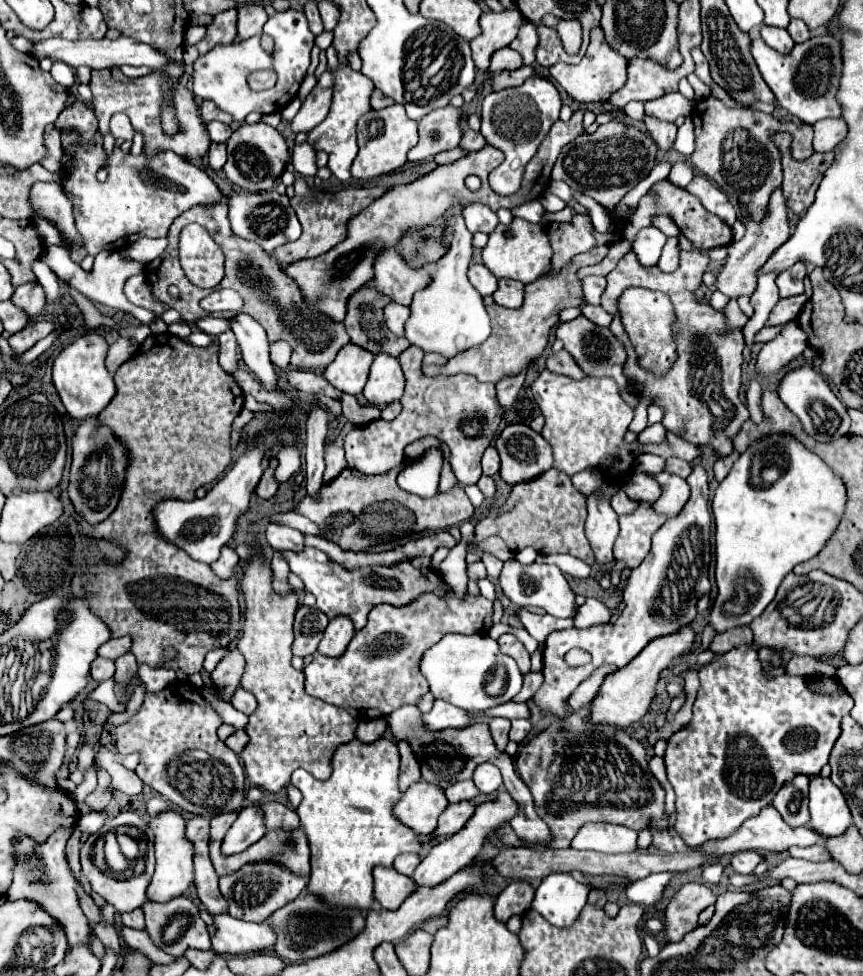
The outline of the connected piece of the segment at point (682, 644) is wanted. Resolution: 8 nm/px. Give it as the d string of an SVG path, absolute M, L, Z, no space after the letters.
M685 626L681 628L681 632L673 632L671 636L659 636L659 640L651 640L625 668L607 674L595 698L587 704L589 722L609 724L615 728L627 728L639 722L647 714L649 704L655 698L655 688L661 670L665 670L675 658L687 654L693 646L693 640L695 640L695 632L691 630L691 626Z

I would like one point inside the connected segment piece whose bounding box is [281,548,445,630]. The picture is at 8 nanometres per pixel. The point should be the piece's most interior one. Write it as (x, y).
(338, 591)

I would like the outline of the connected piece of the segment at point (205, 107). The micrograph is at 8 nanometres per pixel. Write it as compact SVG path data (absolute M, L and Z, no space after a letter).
M203 100L201 116L203 116L205 122L213 122L213 120L219 120L219 122L225 122L225 124L233 122L233 116L229 116L227 112L221 112L211 100Z

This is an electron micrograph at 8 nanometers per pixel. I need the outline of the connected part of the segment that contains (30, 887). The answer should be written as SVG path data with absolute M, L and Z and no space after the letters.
M77 824L67 830L57 828L57 832L53 832L53 836L49 836L43 844L37 844L29 836L21 836L21 840L15 844L17 864L13 868L13 882L5 894L7 900L25 898L41 904L41 908L45 908L45 912L49 912L49 916L53 916L61 924L61 928L65 928L65 936L69 936L69 948L73 948L73 944L87 944L93 936L91 922L79 906L77 888L81 886L81 882L75 878L65 858L65 844L75 828Z

